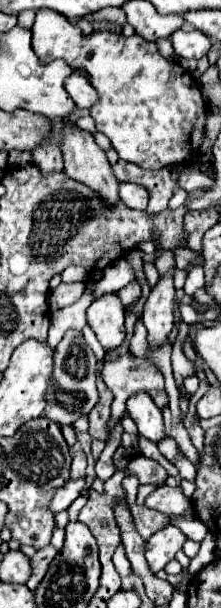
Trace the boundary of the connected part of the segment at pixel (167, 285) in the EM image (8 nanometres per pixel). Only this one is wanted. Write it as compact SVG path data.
M161 277L159 283L155 285L155 289L151 291L149 301L145 303L145 309L143 309L143 315L141 315L141 319L147 327L149 351L155 351L161 345L165 345L167 335L173 329L173 309L175 307L181 309L181 315L183 315L183 319L187 319L187 323L195 323L195 321L203 319L191 307L185 307L185 305L175 301L173 279Z

